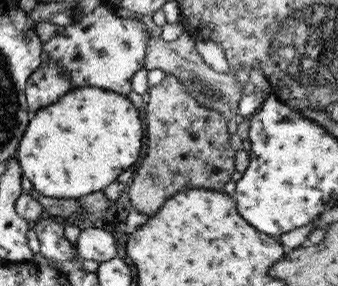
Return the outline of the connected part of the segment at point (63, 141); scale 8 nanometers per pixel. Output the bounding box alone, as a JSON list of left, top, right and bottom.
[16,86,141,199]

